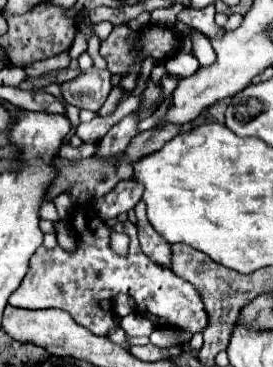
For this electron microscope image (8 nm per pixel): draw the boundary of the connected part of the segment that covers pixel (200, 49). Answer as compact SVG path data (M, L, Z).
M191 28L187 36L189 36L191 42L193 42L191 52L193 52L193 56L197 58L197 62L199 62L201 66L211 66L213 60L215 60L215 52L213 52L213 48L211 48L211 44L209 44L209 38L207 38L203 32L195 30L195 28Z

